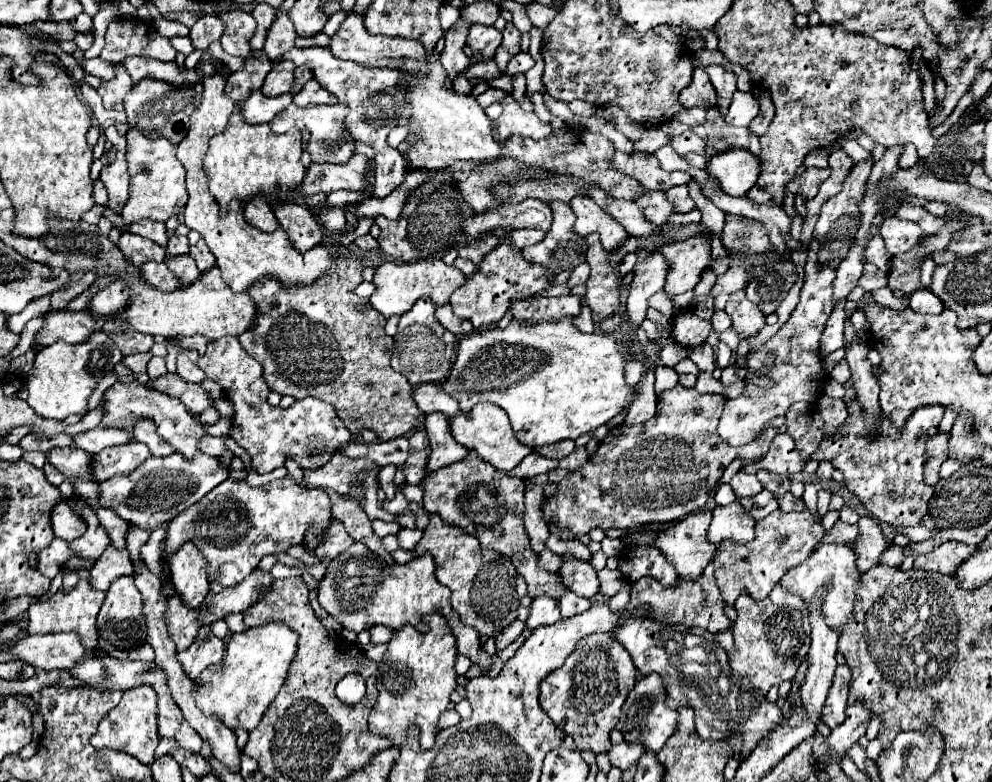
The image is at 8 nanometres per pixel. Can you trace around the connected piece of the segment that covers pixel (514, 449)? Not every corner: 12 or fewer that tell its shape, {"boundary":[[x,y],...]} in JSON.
{"boundary":[[480,402],[450,434],[502,472],[530,454],[508,414]]}

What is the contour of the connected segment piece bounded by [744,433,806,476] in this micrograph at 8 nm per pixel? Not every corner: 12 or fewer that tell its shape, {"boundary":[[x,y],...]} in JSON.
{"boundary":[[779,433],[766,458],[745,465],[756,474],[765,469],[788,476],[802,472],[792,436]]}

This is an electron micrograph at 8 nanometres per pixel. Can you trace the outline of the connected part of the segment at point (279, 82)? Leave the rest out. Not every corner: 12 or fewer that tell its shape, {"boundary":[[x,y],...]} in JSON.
{"boundary":[[276,62],[262,84],[262,94],[282,96],[294,80],[294,62]]}

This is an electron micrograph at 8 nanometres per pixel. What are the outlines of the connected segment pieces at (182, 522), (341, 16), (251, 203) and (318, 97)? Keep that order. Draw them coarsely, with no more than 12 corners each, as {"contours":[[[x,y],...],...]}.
{"contours":[[[228,478],[166,530],[236,586],[264,556],[332,522],[330,498],[290,478]],[[339,10],[328,19],[322,32],[333,36],[347,13]],[[264,196],[246,202],[250,226],[274,232],[278,220]],[[318,80],[294,96],[294,104],[336,104],[334,94],[324,90]]]}

